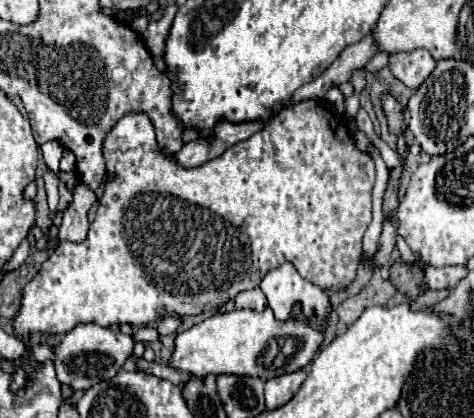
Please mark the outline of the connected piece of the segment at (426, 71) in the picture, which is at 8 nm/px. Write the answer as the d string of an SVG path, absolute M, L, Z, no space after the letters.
M412 50L412 52L398 52L390 56L390 70L392 74L402 80L408 88L418 88L436 68L436 60L428 50Z

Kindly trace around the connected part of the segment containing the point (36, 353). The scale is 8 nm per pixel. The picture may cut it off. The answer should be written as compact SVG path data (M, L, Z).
M36 344L36 346L32 346L32 356L34 356L38 362L54 360L54 354L52 354L52 350L50 350L48 344Z

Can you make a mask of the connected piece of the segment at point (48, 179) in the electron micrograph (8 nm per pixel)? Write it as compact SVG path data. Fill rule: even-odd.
M46 172L44 174L44 182L46 182L46 194L48 194L48 206L52 212L56 212L58 208L58 178L54 172Z

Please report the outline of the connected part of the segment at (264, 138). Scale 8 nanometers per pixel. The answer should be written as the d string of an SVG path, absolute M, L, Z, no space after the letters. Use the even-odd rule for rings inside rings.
M304 100L298 104L292 104L288 108L282 108L280 114L260 132L252 134L252 138L236 142L230 146L222 156L206 162L204 166L198 166L196 170L184 170L176 166L174 158L164 156L158 150L158 142L154 138L154 126L146 114L126 114L116 122L116 126L108 132L104 140L104 158L108 168L108 182L104 188L104 194L100 198L100 208L96 214L96 220L90 224L88 238L80 244L74 242L60 242L52 256L42 264L40 272L34 276L32 282L26 284L22 294L20 312L14 318L14 328L20 332L20 336L26 336L28 332L44 332L44 334L64 334L76 326L76 322L96 322L104 328L112 324L130 324L130 326L146 326L152 322L162 320L166 314L176 316L196 316L204 310L214 310L224 306L228 300L234 300L236 294L244 290L252 290L260 286L264 274L278 268L286 260L300 270L300 276L314 286L320 286L322 290L340 292L346 290L354 278L362 256L362 236L372 222L372 188L376 180L374 162L368 154L360 152L352 140L352 130L348 126L348 120L334 112L330 106L326 106L320 100Z

